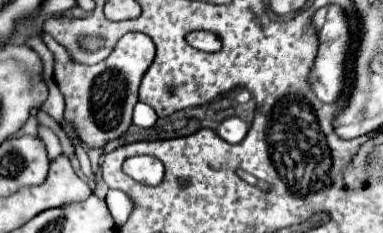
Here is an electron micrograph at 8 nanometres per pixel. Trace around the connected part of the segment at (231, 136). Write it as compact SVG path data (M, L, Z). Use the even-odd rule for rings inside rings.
M226 117L216 129L216 133L228 143L240 143L248 133L248 123L240 117Z

